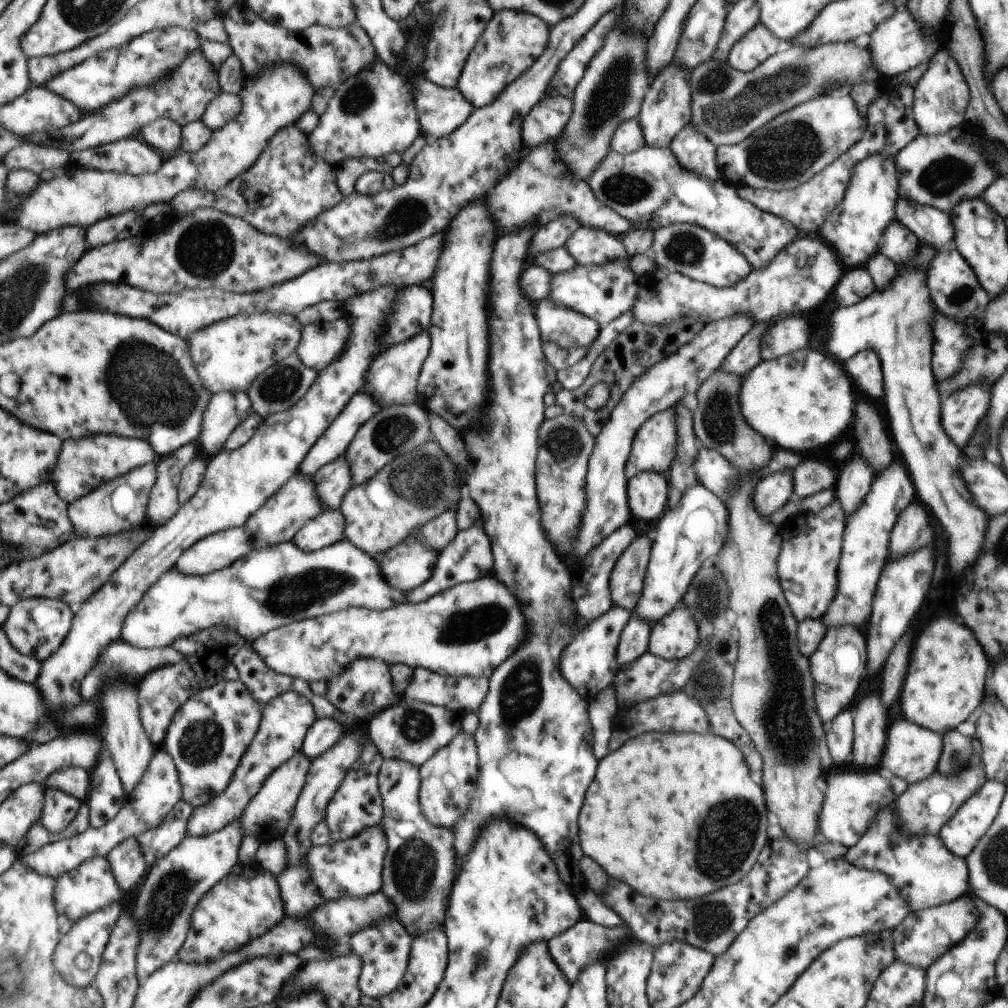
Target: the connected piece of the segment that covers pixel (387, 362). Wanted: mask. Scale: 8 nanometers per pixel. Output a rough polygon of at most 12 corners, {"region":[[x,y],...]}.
{"region":[[426,332],[370,364],[361,392],[382,408],[417,403]]}

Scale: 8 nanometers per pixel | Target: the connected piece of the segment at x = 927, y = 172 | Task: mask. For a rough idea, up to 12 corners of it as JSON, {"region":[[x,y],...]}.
{"region":[[965,126],[894,158],[898,196],[949,213],[1001,175]]}

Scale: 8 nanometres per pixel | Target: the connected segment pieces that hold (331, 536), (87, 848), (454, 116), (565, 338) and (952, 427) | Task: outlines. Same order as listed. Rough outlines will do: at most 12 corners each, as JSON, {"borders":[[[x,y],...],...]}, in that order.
{"borders":[[[328,510],[298,530],[292,542],[317,552],[340,542],[344,516]],[[157,747],[115,819],[19,859],[62,876],[157,828],[181,801],[172,756]],[[418,76],[414,102],[426,142],[448,136],[472,115],[457,88]],[[542,300],[535,314],[541,343],[588,346],[599,325]],[[988,386],[942,402],[942,426],[962,448],[990,406]]]}

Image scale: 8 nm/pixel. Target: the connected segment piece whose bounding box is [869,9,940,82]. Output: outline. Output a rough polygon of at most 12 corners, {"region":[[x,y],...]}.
{"region":[[907,9],[870,34],[880,81],[916,68],[940,49]]}

